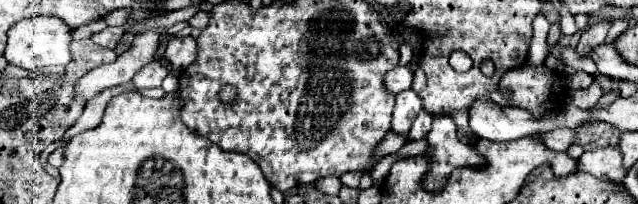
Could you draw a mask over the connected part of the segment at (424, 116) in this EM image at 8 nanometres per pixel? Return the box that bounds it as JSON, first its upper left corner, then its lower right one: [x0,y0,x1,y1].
[408,112,434,140]

